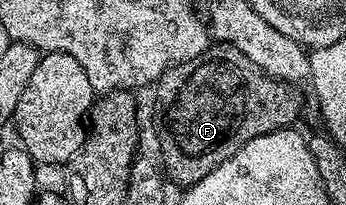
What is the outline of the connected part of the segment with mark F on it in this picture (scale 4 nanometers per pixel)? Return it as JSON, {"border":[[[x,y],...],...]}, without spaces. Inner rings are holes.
{"border":[[[212,44],[201,56],[169,67],[159,78],[154,90],[159,97],[159,150],[163,153],[161,166],[166,177],[176,178],[183,188],[209,176],[213,168],[225,164],[225,160],[249,144],[249,140],[274,130],[294,127],[299,118],[299,109],[303,106],[303,98],[292,83],[270,78],[264,70],[257,68],[257,64],[253,64],[253,60],[249,60],[249,56],[245,56],[245,52],[230,44]]]}

